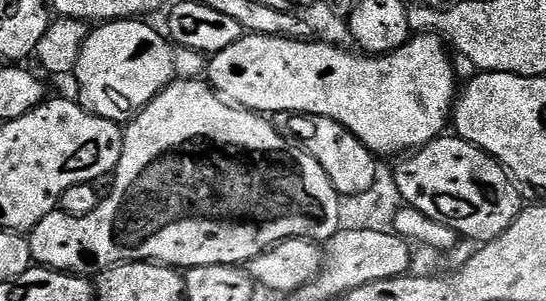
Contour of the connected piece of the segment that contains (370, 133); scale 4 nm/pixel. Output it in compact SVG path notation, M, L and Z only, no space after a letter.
M415 33L408 39L405 45L401 45L395 51L390 51L388 55L369 55L366 53L356 53L354 50L346 51L343 47L334 47L331 43L315 43L316 41L304 41L302 39L282 39L281 37L269 37L268 35L244 34L242 39L238 39L229 49L221 49L216 55L210 56L206 78L212 87L227 100L234 103L236 107L245 107L248 111L260 113L272 113L271 111L283 111L282 113L294 113L296 115L324 115L341 125L345 129L352 131L364 145L373 152L376 157L383 155L399 155L402 151L406 153L414 152L423 147L426 143L431 143L434 139L440 138L443 131L448 130L453 119L453 108L457 100L457 86L455 87L455 71L451 68L451 59L447 56L449 47L444 40L434 33Z

